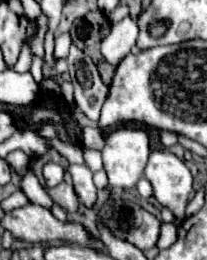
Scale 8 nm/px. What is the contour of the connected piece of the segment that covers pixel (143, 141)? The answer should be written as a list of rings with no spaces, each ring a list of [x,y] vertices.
[[[116,129],[102,149],[110,187],[134,189],[148,161],[148,135],[142,129]]]

